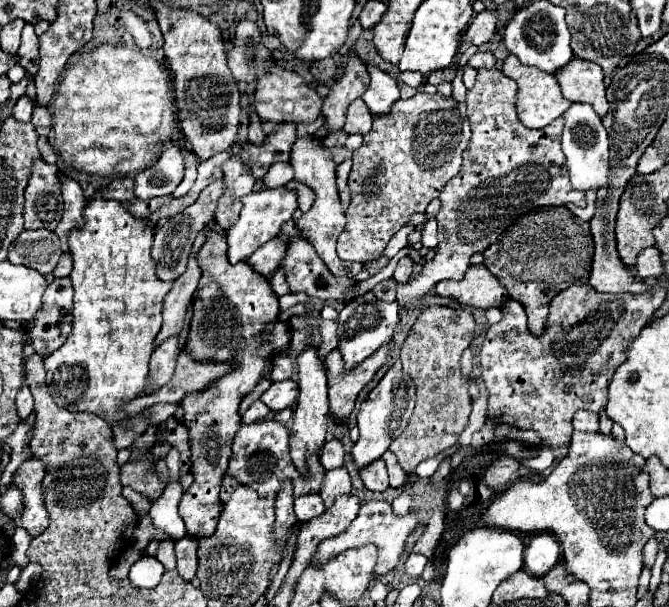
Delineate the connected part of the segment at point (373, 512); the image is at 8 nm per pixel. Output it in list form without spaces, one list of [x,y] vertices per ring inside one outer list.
[[[368,501],[368,503],[364,503],[364,505],[360,507],[358,517],[352,521],[352,525],[350,525],[344,533],[336,535],[336,537],[330,537],[330,539],[324,539],[324,541],[318,545],[318,549],[316,549],[316,553],[312,555],[310,563],[312,563],[312,565],[324,565],[326,561],[330,561],[332,557],[340,555],[342,551],[348,551],[348,549],[354,549],[354,547],[362,547],[362,545],[372,543],[372,545],[376,545],[376,549],[378,549],[378,563],[376,563],[376,567],[374,567],[374,571],[372,571],[372,577],[386,575],[386,573],[390,573],[392,567],[398,563],[400,553],[402,553],[402,549],[404,549],[404,541],[406,541],[406,537],[416,529],[416,525],[418,525],[418,513],[416,513],[416,511],[410,511],[410,513],[404,515],[404,517],[396,517],[396,515],[392,513],[390,503],[386,503],[386,501]]]

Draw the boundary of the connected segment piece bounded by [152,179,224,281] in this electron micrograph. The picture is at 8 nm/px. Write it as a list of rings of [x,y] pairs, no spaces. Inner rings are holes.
[[[222,179],[214,181],[212,185],[208,185],[208,189],[204,189],[200,193],[200,197],[198,197],[196,203],[192,203],[190,207],[186,207],[182,213],[170,217],[166,225],[162,225],[162,227],[156,229],[156,233],[154,233],[154,245],[152,245],[152,259],[156,263],[156,277],[160,277],[160,281],[174,281],[174,279],[178,279],[186,271],[186,261],[188,261],[188,255],[192,251],[196,235],[204,227],[208,227],[210,223],[214,223],[214,211],[216,211],[218,199],[222,195],[222,189],[224,189]]]

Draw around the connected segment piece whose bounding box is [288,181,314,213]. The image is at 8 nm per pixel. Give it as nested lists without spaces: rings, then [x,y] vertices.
[[[290,181],[288,187],[298,193],[298,207],[300,207],[302,213],[306,213],[306,211],[312,207],[312,203],[314,203],[314,193],[312,193],[312,189],[308,189],[308,185],[298,183],[298,181]]]

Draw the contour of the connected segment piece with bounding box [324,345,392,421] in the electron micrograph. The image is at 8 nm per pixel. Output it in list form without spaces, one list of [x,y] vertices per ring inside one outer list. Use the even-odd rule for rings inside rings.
[[[384,345],[384,349],[378,349],[368,361],[364,361],[364,365],[360,365],[352,373],[340,373],[340,369],[344,369],[344,365],[342,365],[340,353],[336,353],[336,349],[326,357],[324,367],[326,367],[326,377],[328,377],[330,413],[336,421],[344,421],[350,417],[358,393],[362,391],[364,385],[368,385],[372,381],[376,371],[384,365],[390,349],[392,349],[392,345]]]

